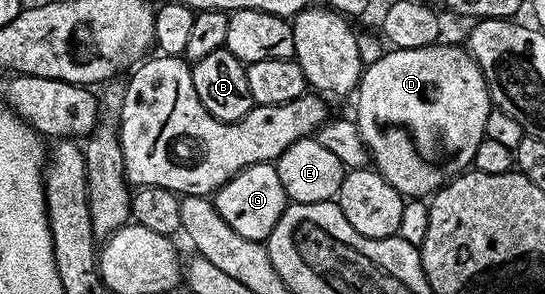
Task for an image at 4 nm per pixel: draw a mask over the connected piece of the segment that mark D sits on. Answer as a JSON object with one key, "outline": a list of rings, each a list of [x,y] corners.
{"outline":[[[438,43],[436,45],[428,45],[427,47],[419,47],[418,49],[390,48],[383,53],[381,59],[364,66],[361,80],[355,90],[356,97],[357,114],[355,114],[355,120],[359,131],[363,135],[363,143],[369,148],[372,164],[375,166],[377,172],[385,176],[387,183],[391,183],[391,187],[395,187],[395,191],[399,191],[401,196],[406,199],[428,198],[430,195],[436,193],[450,179],[466,172],[472,166],[473,160],[475,159],[475,151],[479,147],[479,143],[486,138],[487,115],[491,108],[489,88],[485,82],[483,71],[475,63],[475,59],[471,54],[469,54],[468,48],[462,46],[460,49],[457,45]]]}

